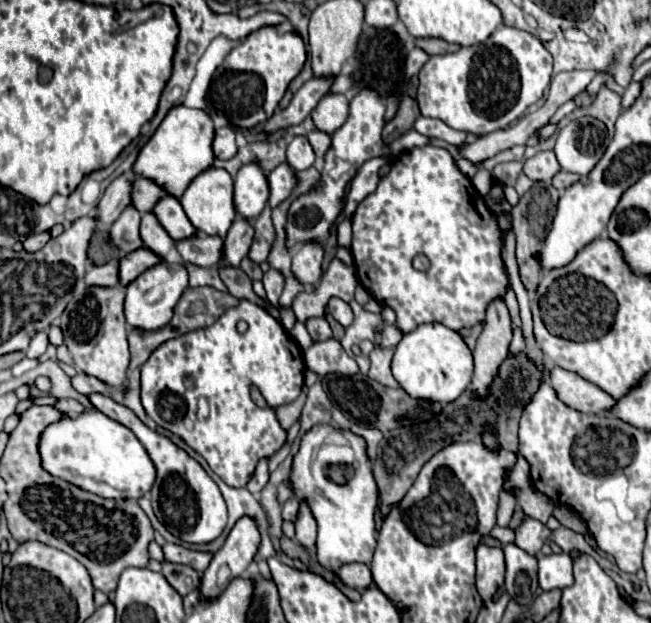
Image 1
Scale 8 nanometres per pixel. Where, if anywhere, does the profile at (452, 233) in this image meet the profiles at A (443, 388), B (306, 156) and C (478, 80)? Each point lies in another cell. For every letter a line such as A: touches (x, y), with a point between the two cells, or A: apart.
A: touches (432, 321)
B: apart
C: apart

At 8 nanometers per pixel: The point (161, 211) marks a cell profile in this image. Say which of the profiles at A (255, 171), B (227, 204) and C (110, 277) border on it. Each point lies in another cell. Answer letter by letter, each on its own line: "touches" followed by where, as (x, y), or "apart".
A: apart
B: touches (187, 215)
C: apart

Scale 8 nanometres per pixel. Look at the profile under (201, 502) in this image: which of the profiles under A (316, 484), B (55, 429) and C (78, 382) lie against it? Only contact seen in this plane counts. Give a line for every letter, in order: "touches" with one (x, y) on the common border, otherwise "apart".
A: apart
B: touches (137, 439)
C: touches (99, 393)

